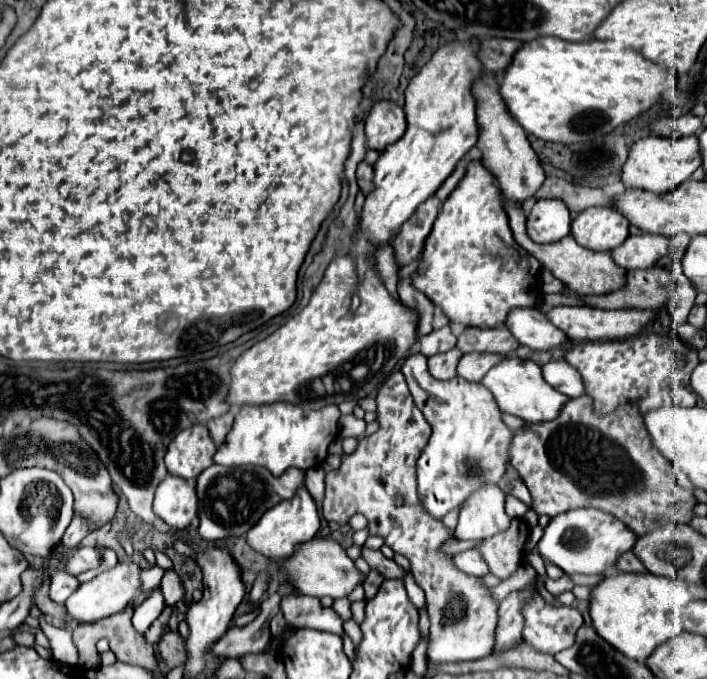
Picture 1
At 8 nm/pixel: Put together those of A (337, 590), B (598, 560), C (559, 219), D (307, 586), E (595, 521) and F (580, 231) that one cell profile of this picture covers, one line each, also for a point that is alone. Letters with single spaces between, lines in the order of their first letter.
A D
B E
C
F

